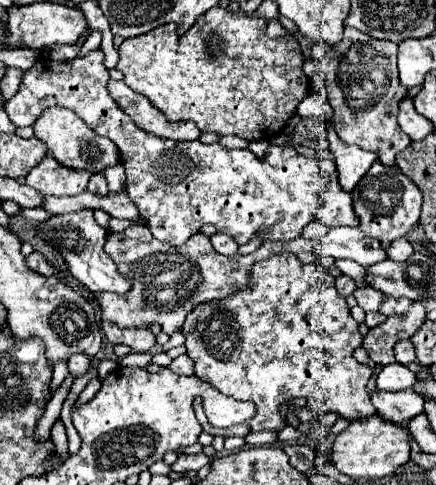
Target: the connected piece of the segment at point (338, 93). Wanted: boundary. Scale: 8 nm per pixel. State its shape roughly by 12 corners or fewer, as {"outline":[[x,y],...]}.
{"outline":[[354,28],[320,62],[340,140],[386,166],[412,140],[396,44]]}

